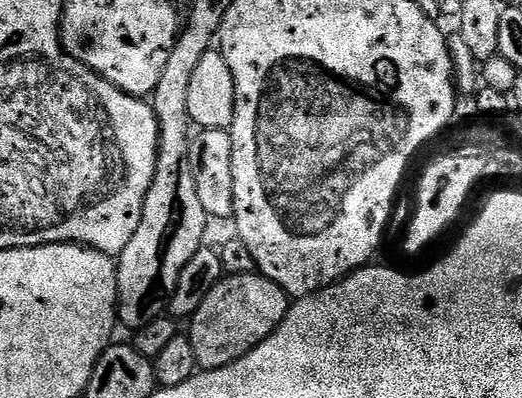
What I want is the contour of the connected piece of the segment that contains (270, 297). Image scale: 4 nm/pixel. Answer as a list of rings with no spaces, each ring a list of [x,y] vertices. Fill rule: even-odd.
[[[260,273],[252,274],[222,278],[213,286],[211,293],[207,293],[203,305],[199,305],[192,319],[188,320],[187,334],[201,371],[225,367],[243,358],[248,351],[254,351],[289,312],[291,299],[285,290]]]

